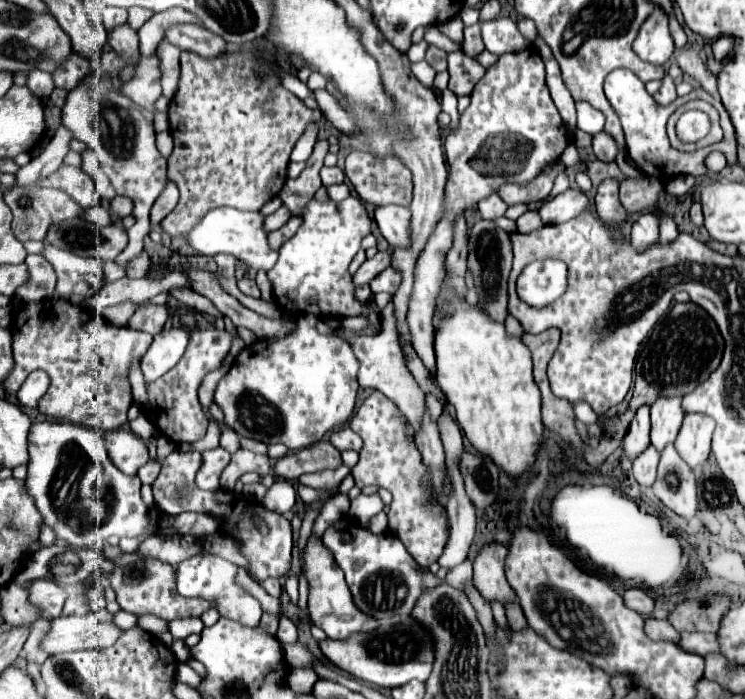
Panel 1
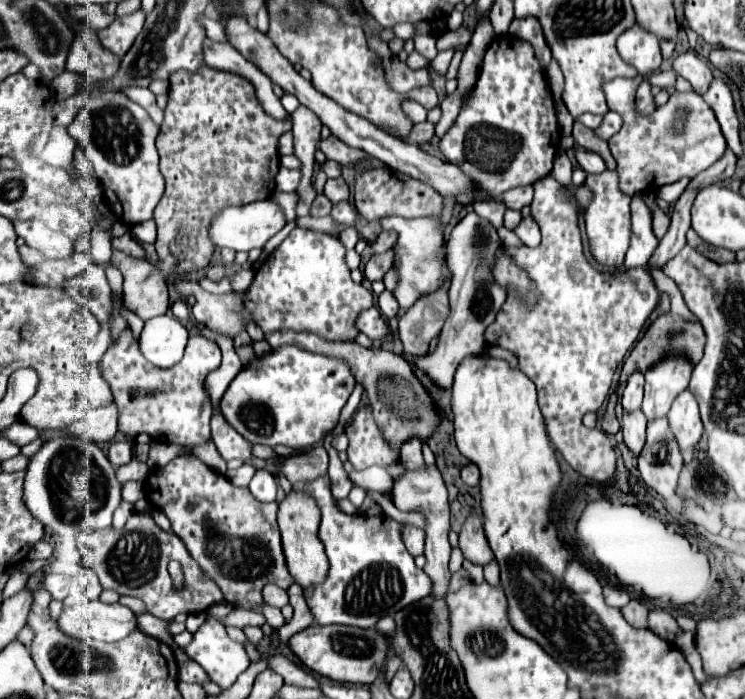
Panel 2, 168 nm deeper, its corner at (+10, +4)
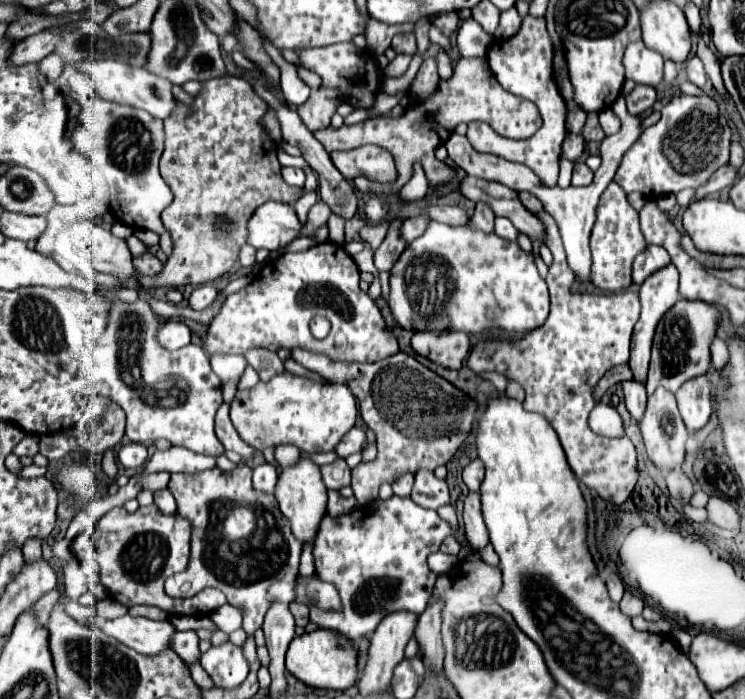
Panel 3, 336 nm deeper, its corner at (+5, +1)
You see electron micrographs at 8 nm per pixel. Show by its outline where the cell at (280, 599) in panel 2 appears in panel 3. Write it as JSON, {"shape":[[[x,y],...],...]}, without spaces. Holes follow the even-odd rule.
{"shape":[[[293,602],[293,604],[291,604],[291,610],[293,610],[293,616],[295,616],[297,626],[305,628],[305,626],[309,624],[309,608],[307,608],[307,606],[303,606],[303,604]]]}

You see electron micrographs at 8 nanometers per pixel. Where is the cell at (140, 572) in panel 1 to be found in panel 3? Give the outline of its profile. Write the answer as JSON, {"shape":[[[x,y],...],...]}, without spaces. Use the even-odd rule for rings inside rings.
{"shape":[[[155,504],[141,506],[129,514],[123,506],[109,510],[95,528],[97,562],[101,566],[101,582],[111,598],[125,606],[151,604],[169,614],[205,616],[227,602],[225,594],[217,588],[205,588],[191,598],[171,598],[165,594],[163,584],[171,574],[185,570],[189,562],[191,526],[189,520],[177,514],[163,514]]]}

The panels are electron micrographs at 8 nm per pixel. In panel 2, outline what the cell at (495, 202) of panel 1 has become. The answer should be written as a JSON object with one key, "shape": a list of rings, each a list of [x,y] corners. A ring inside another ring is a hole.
{"shape":[[[498,199],[480,201],[480,203],[476,201],[472,207],[474,207],[474,211],[476,211],[480,217],[488,219],[494,227],[500,227],[500,225],[502,225],[502,215],[504,215],[504,211],[506,211],[506,207],[504,207],[502,201],[498,201]]]}

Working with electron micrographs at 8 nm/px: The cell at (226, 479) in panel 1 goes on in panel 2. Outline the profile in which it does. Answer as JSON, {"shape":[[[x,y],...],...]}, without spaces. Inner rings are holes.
{"shape":[[[218,411],[212,415],[212,441],[224,461],[240,459],[246,463],[252,457],[252,445],[240,433],[236,433]]]}

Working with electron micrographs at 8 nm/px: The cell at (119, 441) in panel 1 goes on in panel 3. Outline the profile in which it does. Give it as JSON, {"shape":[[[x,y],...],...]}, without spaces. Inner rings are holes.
{"shape":[[[125,444],[117,454],[119,462],[127,470],[139,470],[147,462],[147,448],[143,444]]]}

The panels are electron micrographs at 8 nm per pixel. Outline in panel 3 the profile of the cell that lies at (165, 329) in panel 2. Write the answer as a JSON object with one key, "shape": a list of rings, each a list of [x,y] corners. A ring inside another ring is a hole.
{"shape":[[[169,320],[159,330],[159,342],[169,350],[179,350],[191,342],[191,328],[185,322]]]}

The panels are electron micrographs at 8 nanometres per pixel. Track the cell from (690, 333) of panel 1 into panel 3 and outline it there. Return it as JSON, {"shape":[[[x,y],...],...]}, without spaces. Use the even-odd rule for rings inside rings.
{"shape":[[[619,364],[619,366],[611,368],[611,370],[597,382],[597,386],[595,386],[595,390],[593,390],[595,398],[599,400],[599,398],[607,392],[607,388],[611,388],[611,386],[615,386],[615,384],[621,384],[621,382],[625,382],[625,380],[629,380],[629,378],[633,378],[633,374],[631,374],[631,370],[629,370],[627,364]]]}

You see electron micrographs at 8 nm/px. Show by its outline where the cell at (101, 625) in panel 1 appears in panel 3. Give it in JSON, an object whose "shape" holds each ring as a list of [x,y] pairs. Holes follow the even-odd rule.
{"shape":[[[125,614],[115,620],[95,618],[95,620],[89,620],[89,624],[101,626],[101,630],[105,634],[117,638],[125,646],[129,646],[145,656],[155,656],[155,654],[161,654],[163,650],[167,650],[171,646],[173,634],[177,632],[175,626],[167,620],[157,622],[157,620],[149,620],[149,618],[135,618],[131,614]]]}

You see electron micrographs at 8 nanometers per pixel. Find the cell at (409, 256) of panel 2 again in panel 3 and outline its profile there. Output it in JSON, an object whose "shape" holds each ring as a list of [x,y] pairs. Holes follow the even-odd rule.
{"shape":[[[433,220],[433,222],[429,222],[427,232],[425,232],[421,238],[417,238],[413,244],[409,244],[405,256],[407,256],[407,258],[413,258],[413,256],[417,258],[417,256],[423,254],[423,252],[427,252],[427,260],[397,260],[395,266],[391,268],[387,306],[389,306],[393,318],[397,320],[397,324],[399,324],[403,330],[415,330],[415,332],[427,330],[427,332],[435,332],[435,334],[443,334],[443,332],[451,330],[451,332],[465,332],[465,334],[469,334],[469,336],[491,334],[491,332],[497,332],[497,330],[499,330],[499,332],[507,332],[507,334],[511,334],[511,332],[525,334],[525,332],[529,332],[529,330],[539,328],[539,326],[547,320],[547,316],[549,316],[549,290],[547,290],[547,284],[545,284],[545,280],[539,276],[539,272],[537,272],[535,258],[533,258],[531,254],[525,254],[525,252],[517,246],[517,242],[509,242],[509,240],[505,240],[505,238],[499,238],[497,234],[485,234],[485,232],[475,230],[475,228],[469,228],[469,226],[465,226],[465,228],[453,228],[453,226],[449,226],[449,224],[441,224],[441,222],[435,222],[435,220]]]}

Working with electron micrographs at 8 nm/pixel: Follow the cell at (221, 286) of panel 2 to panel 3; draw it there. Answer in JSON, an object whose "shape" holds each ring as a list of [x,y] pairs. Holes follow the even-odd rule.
{"shape":[[[197,286],[191,296],[187,298],[187,304],[189,308],[193,310],[203,310],[205,308],[205,300],[211,300],[215,296],[215,292],[209,288],[209,286]]]}

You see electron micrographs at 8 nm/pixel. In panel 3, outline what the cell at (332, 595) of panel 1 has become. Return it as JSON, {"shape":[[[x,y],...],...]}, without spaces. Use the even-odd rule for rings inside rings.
{"shape":[[[299,456],[297,464],[281,468],[281,474],[279,474],[279,480],[275,486],[275,498],[279,502],[281,512],[289,518],[291,530],[297,536],[297,540],[313,542],[317,536],[317,530],[319,530],[319,522],[327,512],[327,488],[321,480],[319,466],[313,460]]]}

